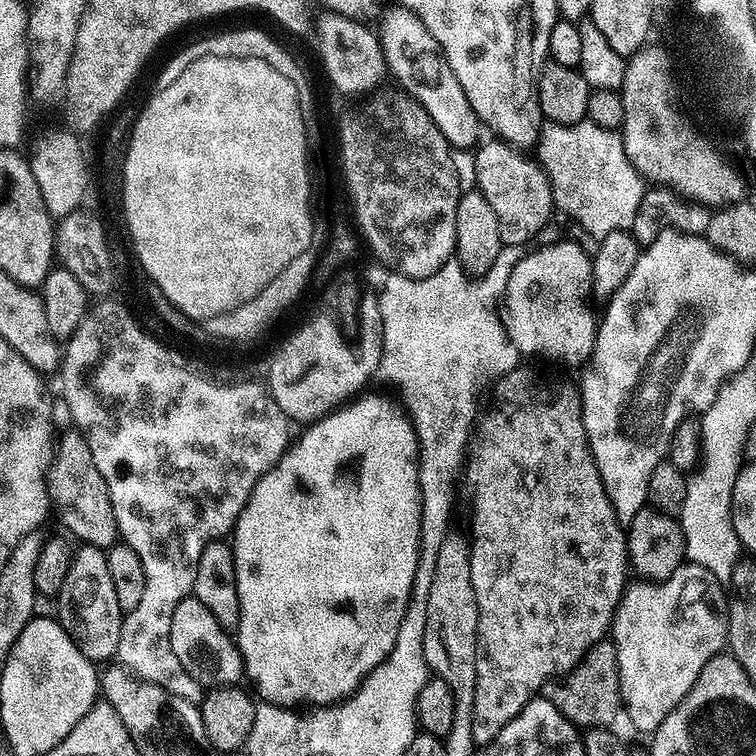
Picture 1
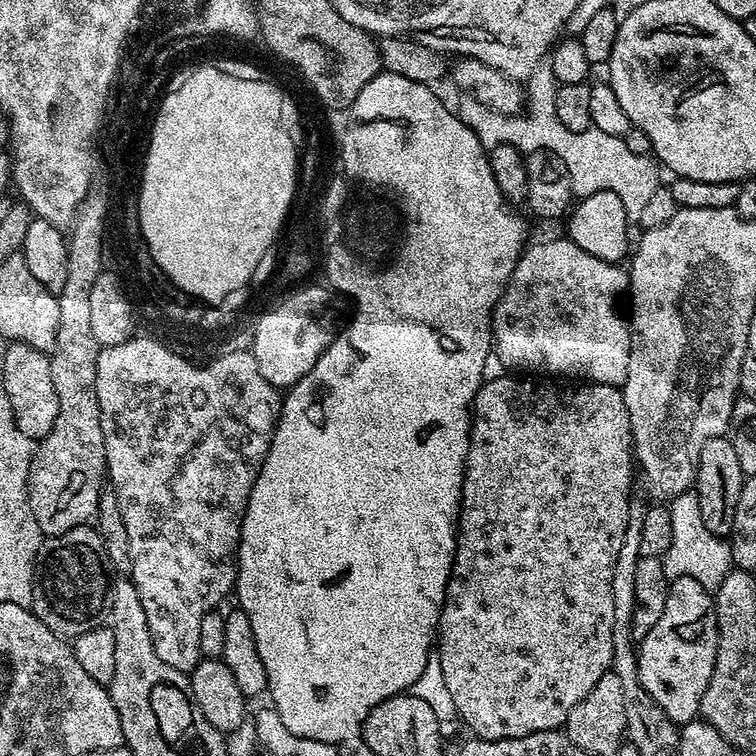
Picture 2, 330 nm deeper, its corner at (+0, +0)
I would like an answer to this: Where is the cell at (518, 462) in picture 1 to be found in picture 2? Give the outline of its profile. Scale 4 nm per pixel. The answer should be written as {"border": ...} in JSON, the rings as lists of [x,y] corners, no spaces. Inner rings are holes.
{"border":[[[505,374],[485,380],[472,403],[472,429],[468,431],[468,457],[460,495],[460,519],[456,525],[453,577],[446,586],[438,629],[438,655],[450,690],[451,707],[456,707],[457,714],[472,731],[469,733],[482,740],[513,740],[535,732],[563,729],[570,710],[574,710],[574,706],[594,690],[598,678],[611,669],[614,593],[610,590],[610,582],[634,503],[633,497],[628,497],[632,492],[634,453],[630,414],[626,410],[623,391],[614,384],[580,382],[575,385],[577,388],[559,388],[556,385],[559,383],[544,378],[515,380],[512,376],[515,375]]]}

